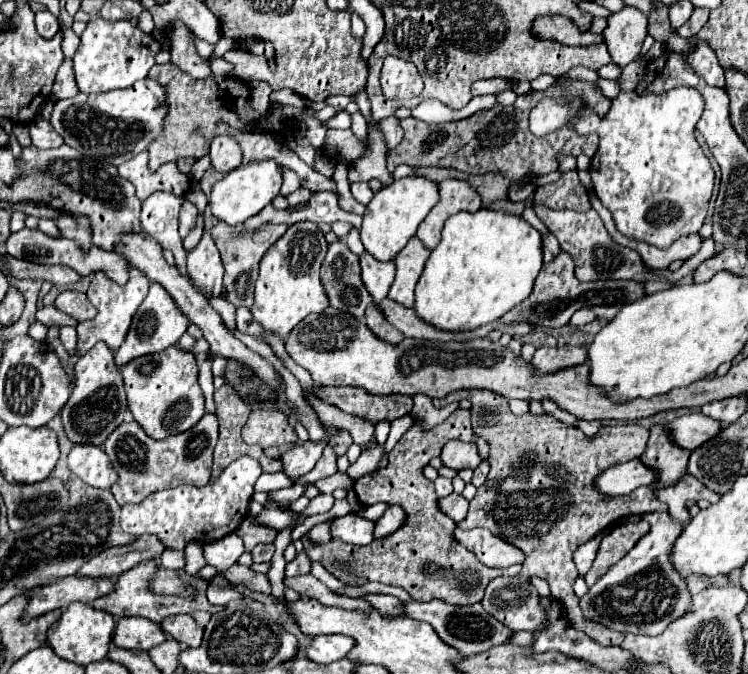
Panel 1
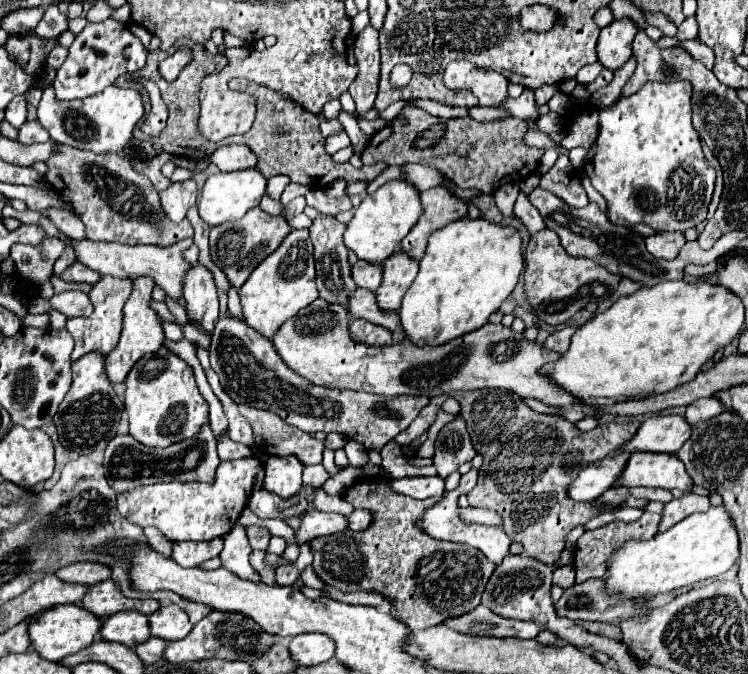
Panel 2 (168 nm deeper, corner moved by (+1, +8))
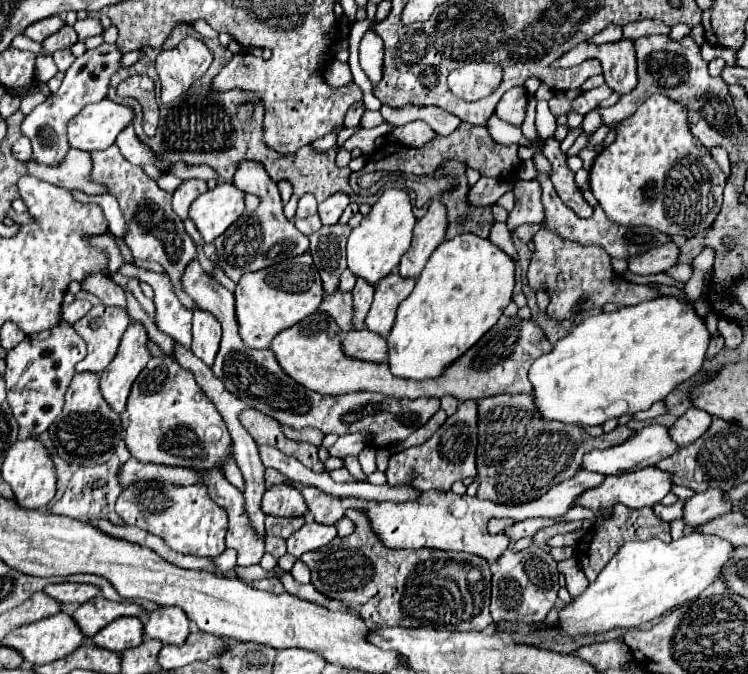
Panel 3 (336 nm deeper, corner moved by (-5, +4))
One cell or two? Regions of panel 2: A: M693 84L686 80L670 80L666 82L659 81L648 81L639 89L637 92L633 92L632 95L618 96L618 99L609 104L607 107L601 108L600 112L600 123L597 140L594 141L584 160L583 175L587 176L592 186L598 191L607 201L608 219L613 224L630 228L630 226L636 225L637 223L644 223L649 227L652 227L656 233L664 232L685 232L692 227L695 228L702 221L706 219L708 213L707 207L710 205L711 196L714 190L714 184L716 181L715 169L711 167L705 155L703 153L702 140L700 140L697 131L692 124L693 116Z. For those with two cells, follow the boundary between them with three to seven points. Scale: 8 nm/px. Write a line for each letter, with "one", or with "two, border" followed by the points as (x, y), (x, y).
A: one

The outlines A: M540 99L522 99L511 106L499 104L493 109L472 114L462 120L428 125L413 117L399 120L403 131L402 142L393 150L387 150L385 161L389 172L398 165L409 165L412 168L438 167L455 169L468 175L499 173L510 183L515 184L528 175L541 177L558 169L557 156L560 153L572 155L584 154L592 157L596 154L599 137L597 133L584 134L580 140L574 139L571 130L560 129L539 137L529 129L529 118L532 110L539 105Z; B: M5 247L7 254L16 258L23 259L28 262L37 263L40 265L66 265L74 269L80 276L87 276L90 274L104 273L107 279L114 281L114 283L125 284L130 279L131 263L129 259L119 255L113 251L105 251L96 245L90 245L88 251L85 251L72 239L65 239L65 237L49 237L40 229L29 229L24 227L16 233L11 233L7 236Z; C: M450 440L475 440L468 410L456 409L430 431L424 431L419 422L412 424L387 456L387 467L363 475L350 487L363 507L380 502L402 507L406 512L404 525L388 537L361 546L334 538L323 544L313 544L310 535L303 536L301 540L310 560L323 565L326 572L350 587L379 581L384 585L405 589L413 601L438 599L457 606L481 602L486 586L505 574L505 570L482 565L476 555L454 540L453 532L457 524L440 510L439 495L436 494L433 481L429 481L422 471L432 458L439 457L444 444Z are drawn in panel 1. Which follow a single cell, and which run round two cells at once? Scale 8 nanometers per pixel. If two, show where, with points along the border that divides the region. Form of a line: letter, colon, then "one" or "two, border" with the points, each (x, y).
A: one
B: one
C: one

